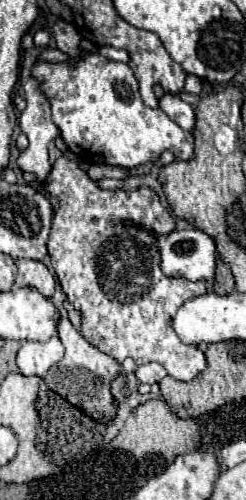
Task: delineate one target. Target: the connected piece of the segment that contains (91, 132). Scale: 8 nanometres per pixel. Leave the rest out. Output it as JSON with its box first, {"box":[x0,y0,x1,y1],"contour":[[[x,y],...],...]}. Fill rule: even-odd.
{"box":[33,52,193,168],"contour":[[[95,52],[83,56],[77,66],[35,64],[33,76],[43,82],[43,92],[51,98],[53,122],[59,126],[61,138],[83,162],[135,168],[157,160],[165,150],[173,150],[181,160],[193,156],[193,134],[181,130],[161,108],[143,104],[139,84],[125,62],[107,60]]]}

